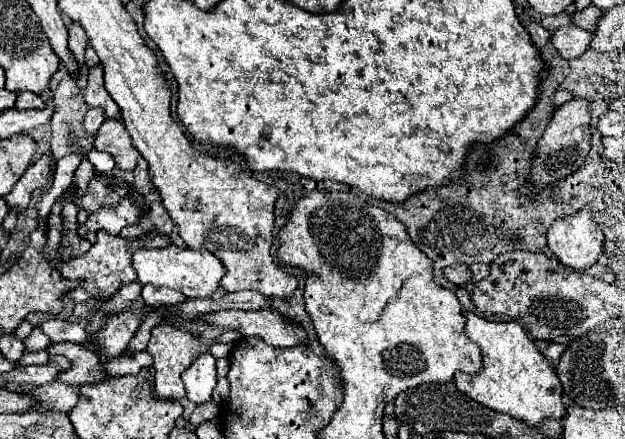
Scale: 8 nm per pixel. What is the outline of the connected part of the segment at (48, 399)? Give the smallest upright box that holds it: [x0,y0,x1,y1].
[31,381,79,413]

